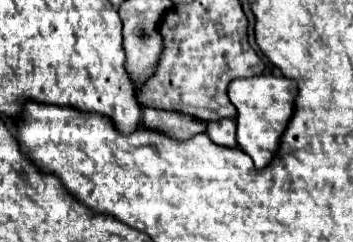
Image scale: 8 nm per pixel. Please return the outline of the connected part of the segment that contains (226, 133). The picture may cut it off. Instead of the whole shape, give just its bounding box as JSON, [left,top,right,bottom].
[206,118,238,148]

